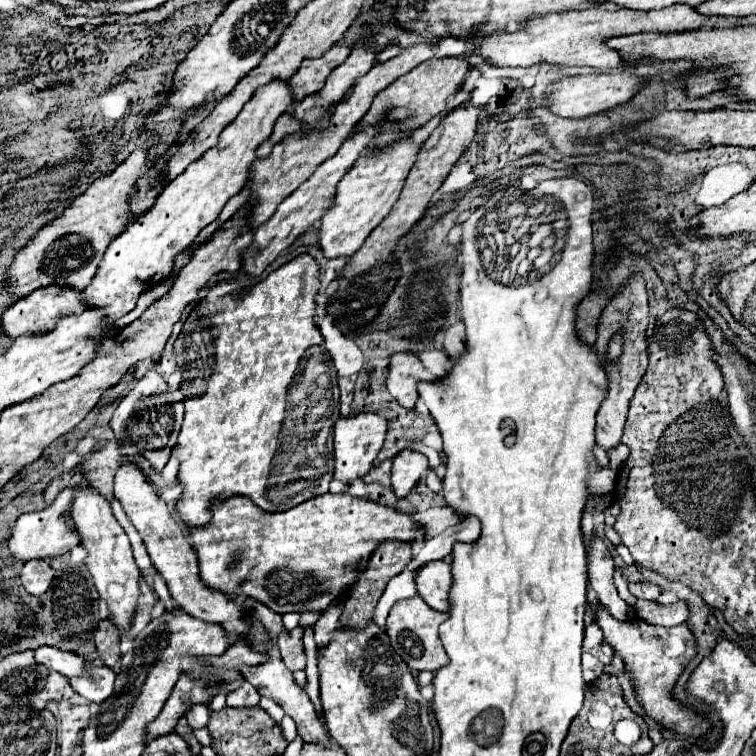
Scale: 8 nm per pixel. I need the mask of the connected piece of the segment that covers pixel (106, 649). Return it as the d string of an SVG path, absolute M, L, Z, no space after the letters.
M103 619L99 627L95 629L93 637L95 637L95 645L97 645L101 663L107 667L113 667L115 661L119 659L119 641L121 641L117 627L109 619Z

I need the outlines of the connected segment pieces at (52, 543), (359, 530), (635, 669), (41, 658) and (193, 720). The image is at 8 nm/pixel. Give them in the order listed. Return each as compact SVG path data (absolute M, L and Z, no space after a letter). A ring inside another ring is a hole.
M65 489L57 495L57 499L45 507L43 511L33 511L33 513L23 513L13 531L11 537L7 539L7 549L9 553L17 559L17 561L31 561L31 559L55 559L65 555L67 551L71 551L75 545L79 545L81 537L75 531L69 531L69 527L65 525L65 515L69 513L69 505L73 499L73 491Z
M325 493L325 495L317 495L305 503L299 503L297 507L289 509L289 511L281 511L281 513L267 513L263 511L261 507L257 507L251 499L247 497L241 497L241 495L233 495L229 499L215 499L211 503L211 521L203 527L189 527L189 533L187 533L187 539L191 543L191 547L195 549L197 553L197 559L199 559L199 577L201 581L209 587L209 589L217 589L217 591L223 591L225 595L231 595L231 593L241 593L241 595L247 595L247 597L253 597L261 603L265 603L269 609L273 609L275 613L289 613L289 611L299 611L299 613L305 613L305 611L325 611L329 607L329 603L335 599L335 597L341 597L343 591L347 591L349 585L353 585L357 581L357 573L359 573L359 561L361 559L369 559L371 551L385 539L393 539L393 541L413 541L415 539L415 529L419 529L421 525L417 521L413 521L409 515L405 513L399 513L391 507L385 507L385 505L379 505L379 503L373 503L373 501L367 501L367 499L359 499L359 497L351 497L351 495L331 495L331 493Z
M599 605L597 609L597 623L605 633L605 641L621 655L621 659L627 663L629 673L633 677L633 683L637 687L637 699L643 705L643 709L663 727L671 727L681 735L693 735L699 737L709 729L709 723L705 723L693 709L681 707L677 701L671 699L671 689L685 665L695 657L695 637L687 627L657 627L649 625L645 621L617 621L609 615L605 607Z
M37 647L35 649L35 659L37 663L45 663L49 669L59 671L65 677L79 677L85 673L87 661L71 651L61 651L53 647Z
M195 705L185 717L193 729L201 729L201 727L207 727L209 715L211 715L211 709L207 705Z

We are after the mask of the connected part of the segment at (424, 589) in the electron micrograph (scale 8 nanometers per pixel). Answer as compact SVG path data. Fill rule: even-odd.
M437 559L433 563L425 563L425 567L419 567L415 571L415 585L417 585L421 599L429 607L437 611L449 609L447 593L451 585L451 571L445 559Z

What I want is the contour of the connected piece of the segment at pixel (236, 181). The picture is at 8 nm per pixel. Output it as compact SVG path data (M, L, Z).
M275 79L261 85L235 121L221 131L219 143L201 155L201 159L193 161L177 179L169 181L155 205L145 211L143 217L131 221L127 229L111 241L97 275L89 287L83 289L81 301L89 307L103 307L109 319L119 319L129 313L145 289L157 285L159 279L171 273L173 257L193 243L199 231L219 217L223 205L245 187L257 147L269 139L275 121L291 109L291 105L293 91L289 91L289 81Z

